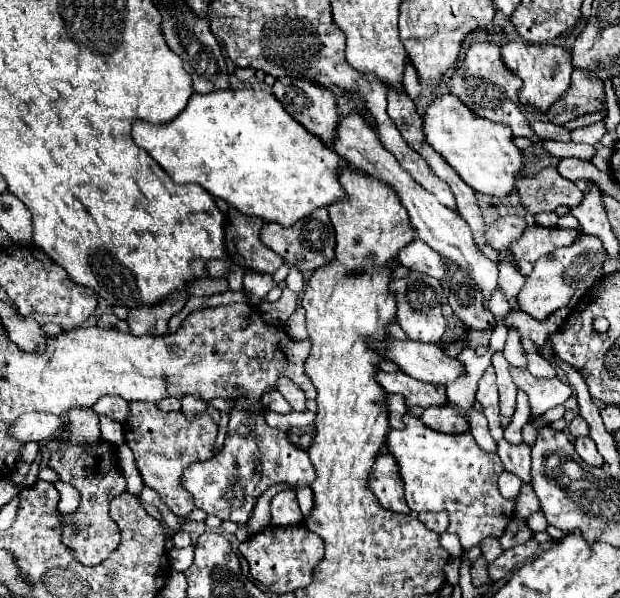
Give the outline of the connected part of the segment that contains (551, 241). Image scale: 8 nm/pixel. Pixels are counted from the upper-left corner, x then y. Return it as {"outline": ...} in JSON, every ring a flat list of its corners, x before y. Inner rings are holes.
{"outline":[[533,224,523,232,523,236,517,242,513,242,511,254,517,258,521,274,529,276,535,262,541,256,555,252,559,246,569,246,577,234,579,234,579,230,545,228,545,226]]}

